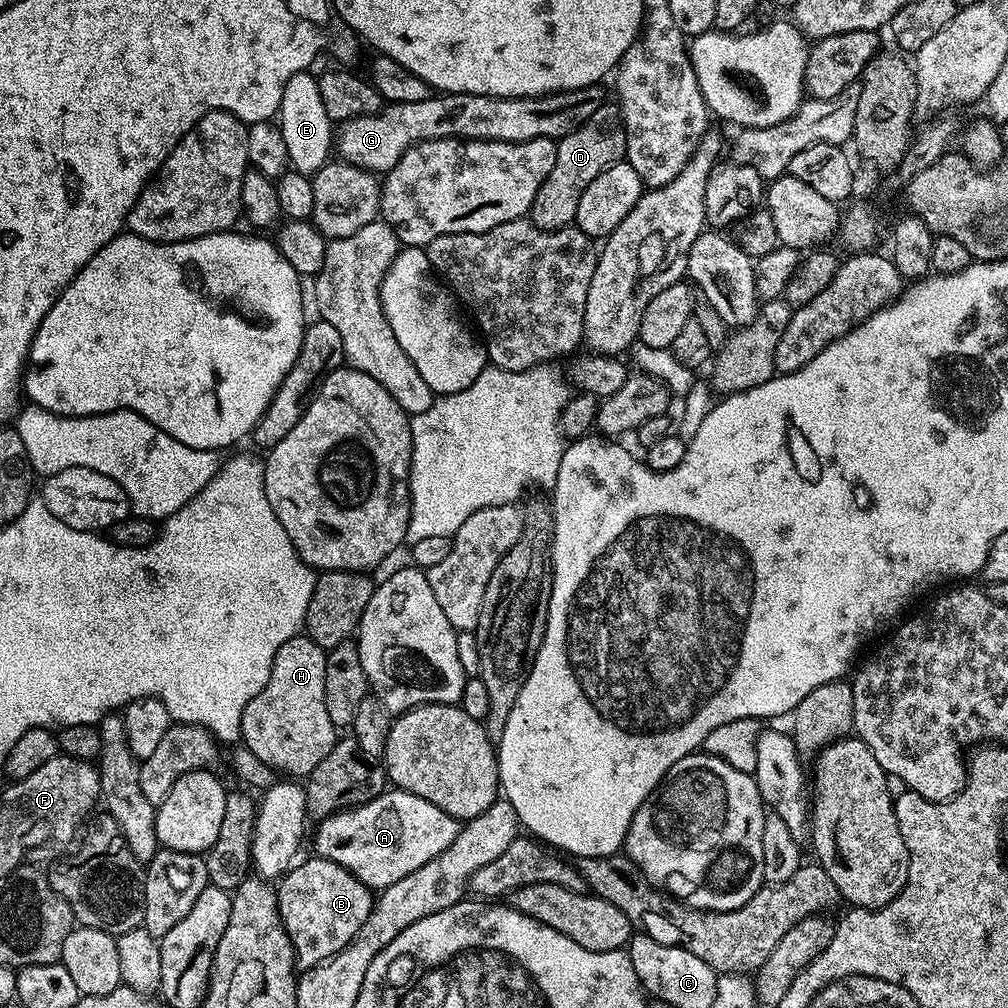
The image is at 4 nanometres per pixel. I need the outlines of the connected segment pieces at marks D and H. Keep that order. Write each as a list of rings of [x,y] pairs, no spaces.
[[[605,103],[586,123],[556,140],[554,166],[550,174],[546,174],[546,182],[538,186],[538,194],[534,194],[530,213],[532,223],[547,232],[569,227],[578,214],[578,198],[582,198],[582,190],[586,190],[602,170],[621,163],[625,156],[626,134],[620,109],[615,103]]]
[[[297,634],[274,652],[274,662],[270,670],[270,678],[266,686],[257,696],[252,696],[242,710],[242,726],[240,727],[240,740],[243,747],[249,748],[266,766],[270,766],[277,773],[288,778],[306,778],[330,754],[336,745],[338,729],[330,722],[330,714],[326,714],[326,649],[318,646],[307,634]]]

